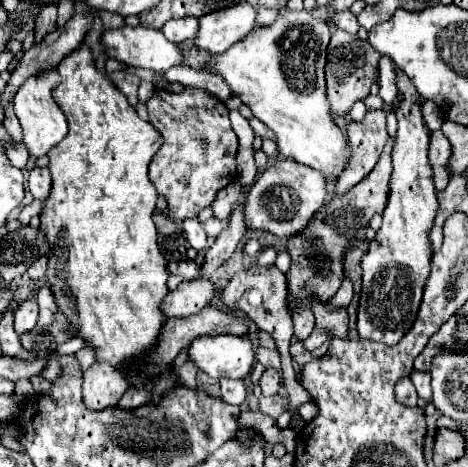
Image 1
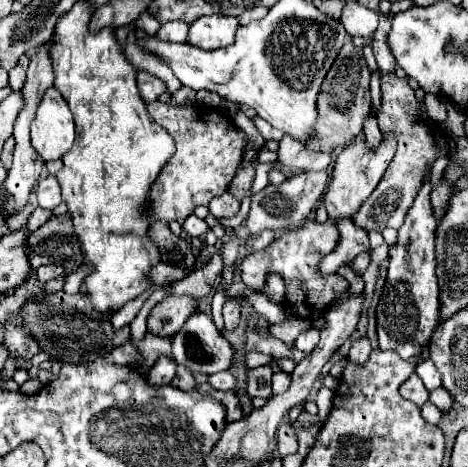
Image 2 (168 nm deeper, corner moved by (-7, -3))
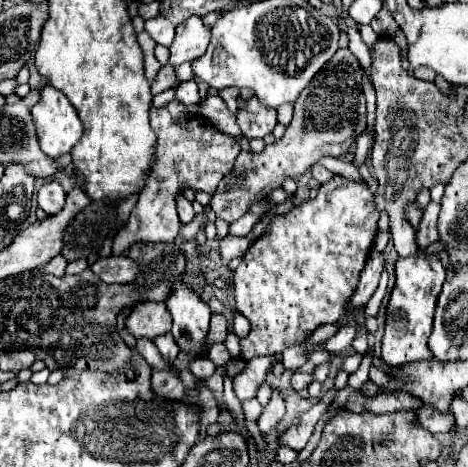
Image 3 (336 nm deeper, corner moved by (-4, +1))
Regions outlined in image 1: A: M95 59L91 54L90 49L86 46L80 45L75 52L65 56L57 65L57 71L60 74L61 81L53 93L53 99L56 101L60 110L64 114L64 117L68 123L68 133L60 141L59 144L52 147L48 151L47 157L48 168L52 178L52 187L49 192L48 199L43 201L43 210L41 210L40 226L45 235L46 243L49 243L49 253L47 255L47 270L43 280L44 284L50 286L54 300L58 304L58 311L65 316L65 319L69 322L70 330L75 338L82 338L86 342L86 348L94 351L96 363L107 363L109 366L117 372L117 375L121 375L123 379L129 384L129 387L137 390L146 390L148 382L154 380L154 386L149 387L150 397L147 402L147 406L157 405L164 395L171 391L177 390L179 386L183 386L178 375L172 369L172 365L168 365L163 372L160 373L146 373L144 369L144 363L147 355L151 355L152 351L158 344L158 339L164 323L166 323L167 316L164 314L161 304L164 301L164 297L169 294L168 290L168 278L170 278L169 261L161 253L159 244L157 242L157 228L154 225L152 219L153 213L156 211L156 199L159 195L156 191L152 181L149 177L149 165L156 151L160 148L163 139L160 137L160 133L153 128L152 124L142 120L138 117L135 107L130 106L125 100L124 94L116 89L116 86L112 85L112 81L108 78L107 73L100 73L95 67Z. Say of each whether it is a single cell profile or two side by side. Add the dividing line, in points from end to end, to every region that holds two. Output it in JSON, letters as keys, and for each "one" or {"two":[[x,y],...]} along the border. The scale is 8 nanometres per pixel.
{"A":"one"}

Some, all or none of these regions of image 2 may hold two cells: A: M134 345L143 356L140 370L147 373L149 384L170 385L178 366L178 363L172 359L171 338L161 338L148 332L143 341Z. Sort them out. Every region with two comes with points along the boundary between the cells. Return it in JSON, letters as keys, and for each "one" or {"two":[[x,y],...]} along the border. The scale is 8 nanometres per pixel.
{"A":{"two":[[171,357],[161,354],[147,373]]}}

